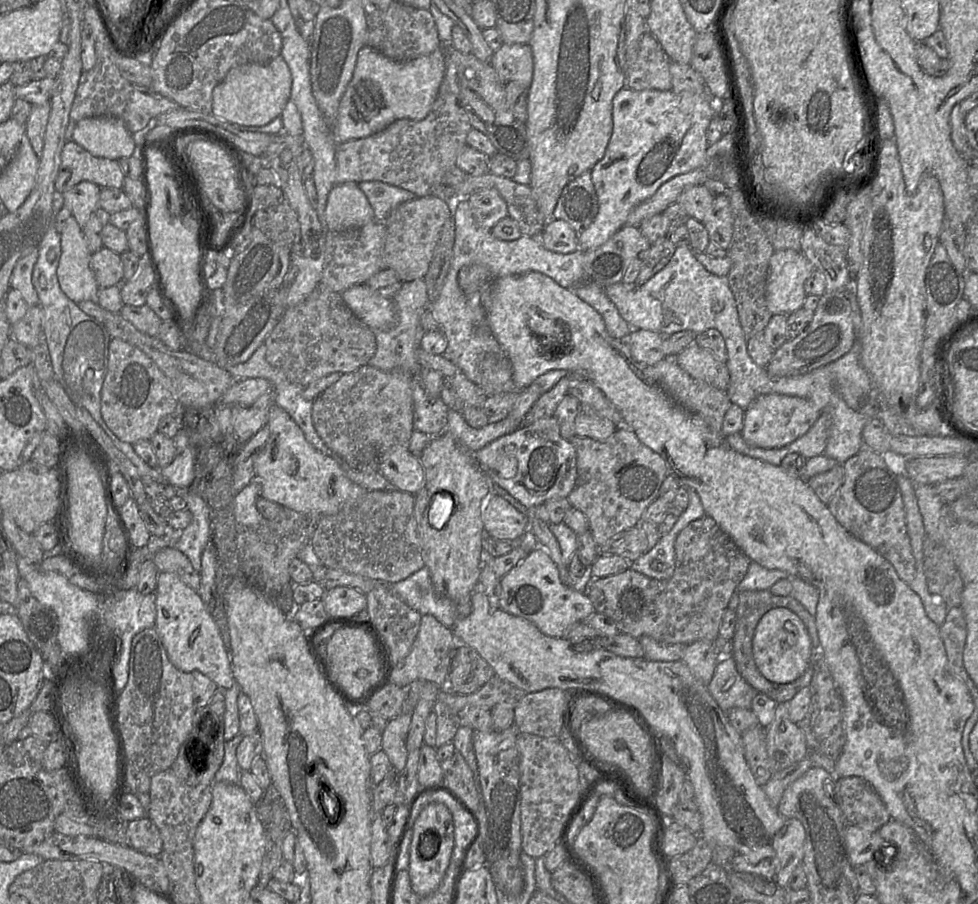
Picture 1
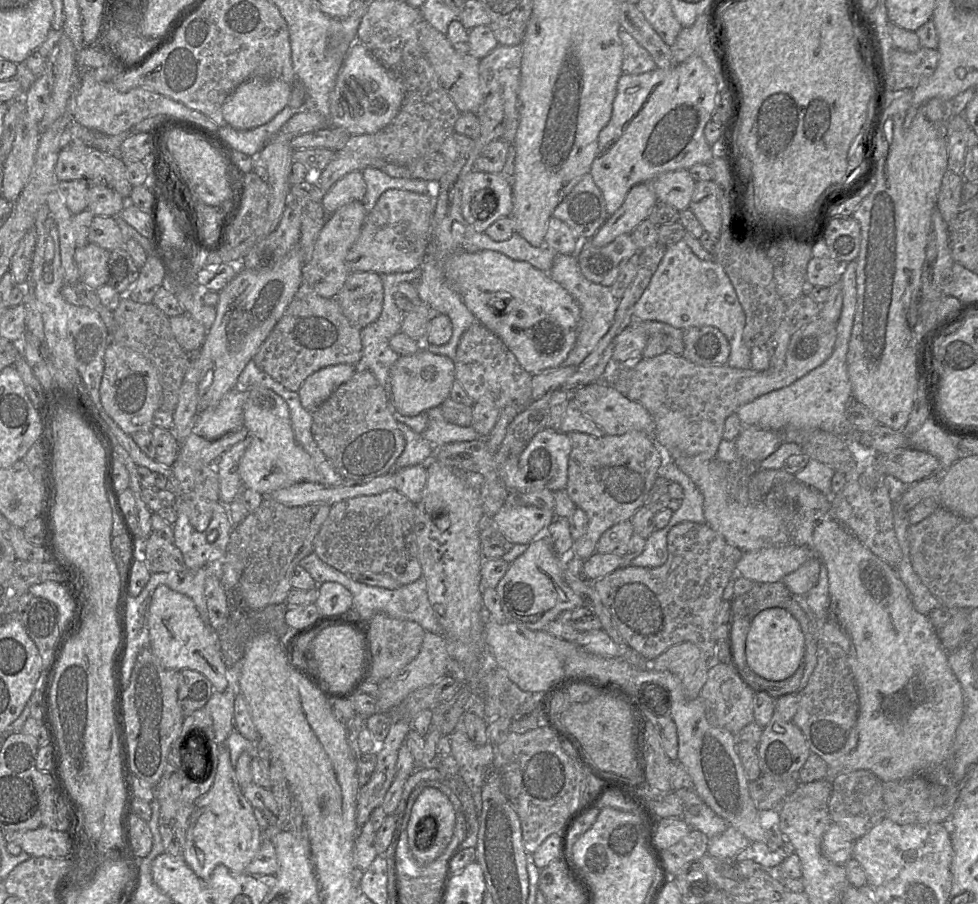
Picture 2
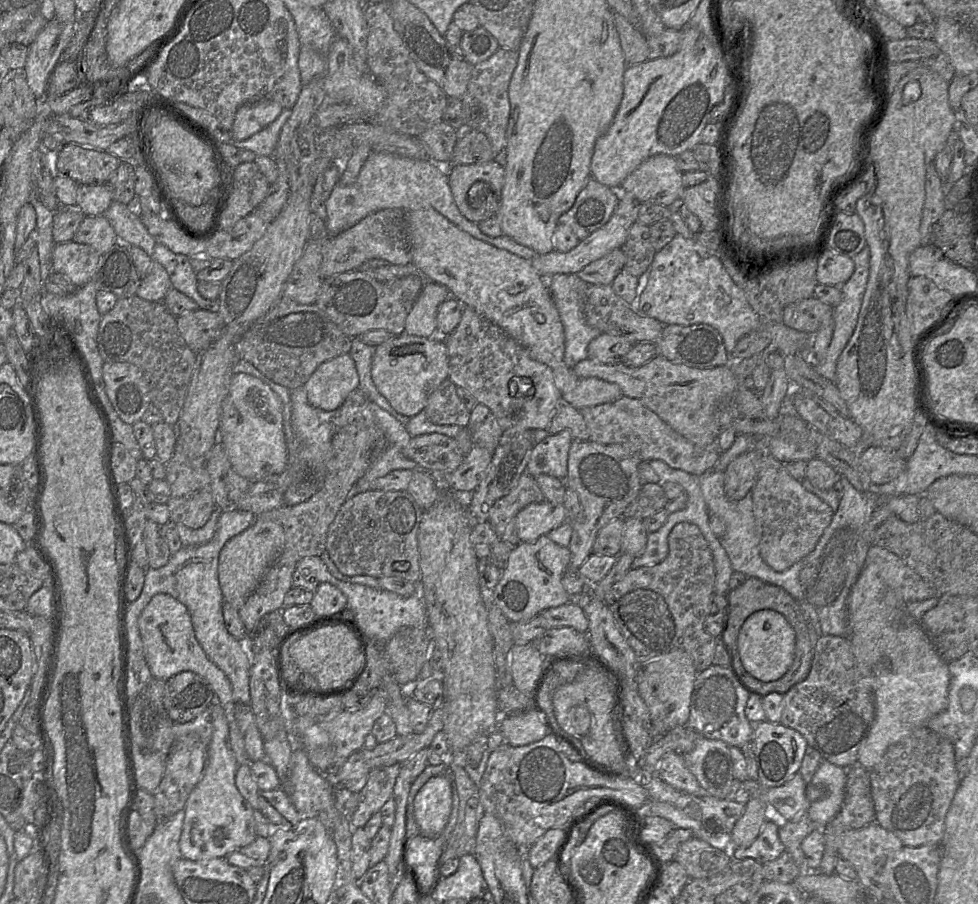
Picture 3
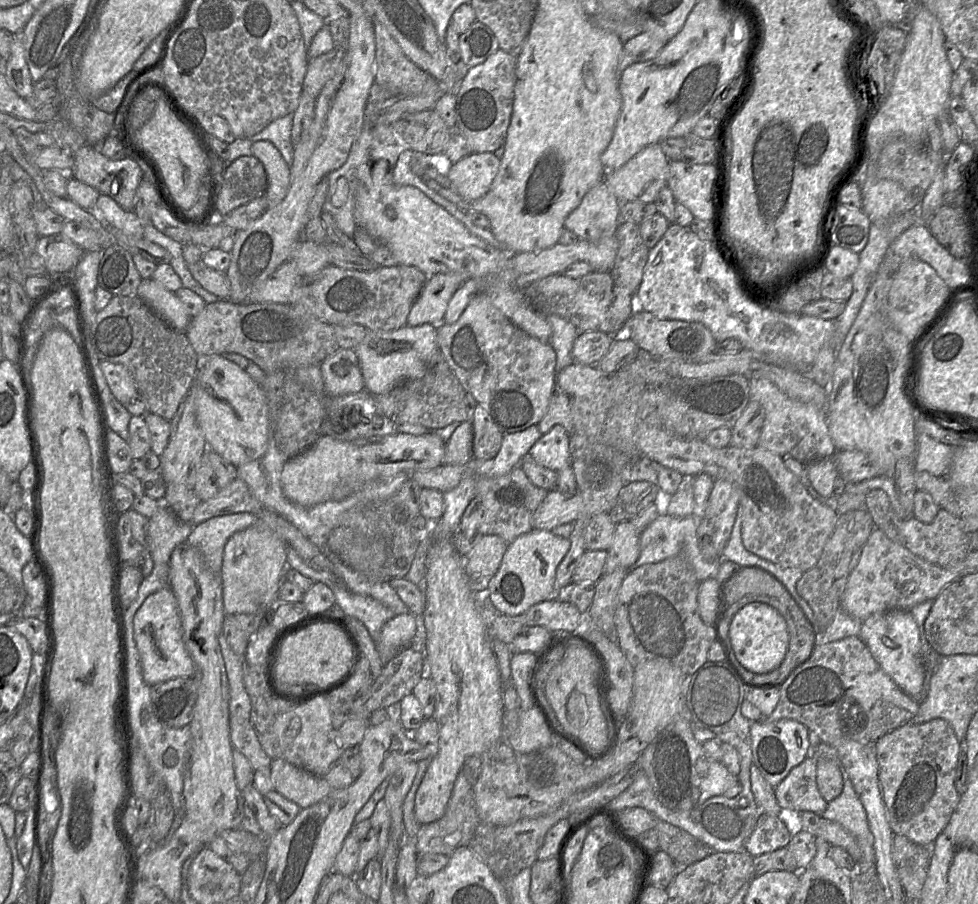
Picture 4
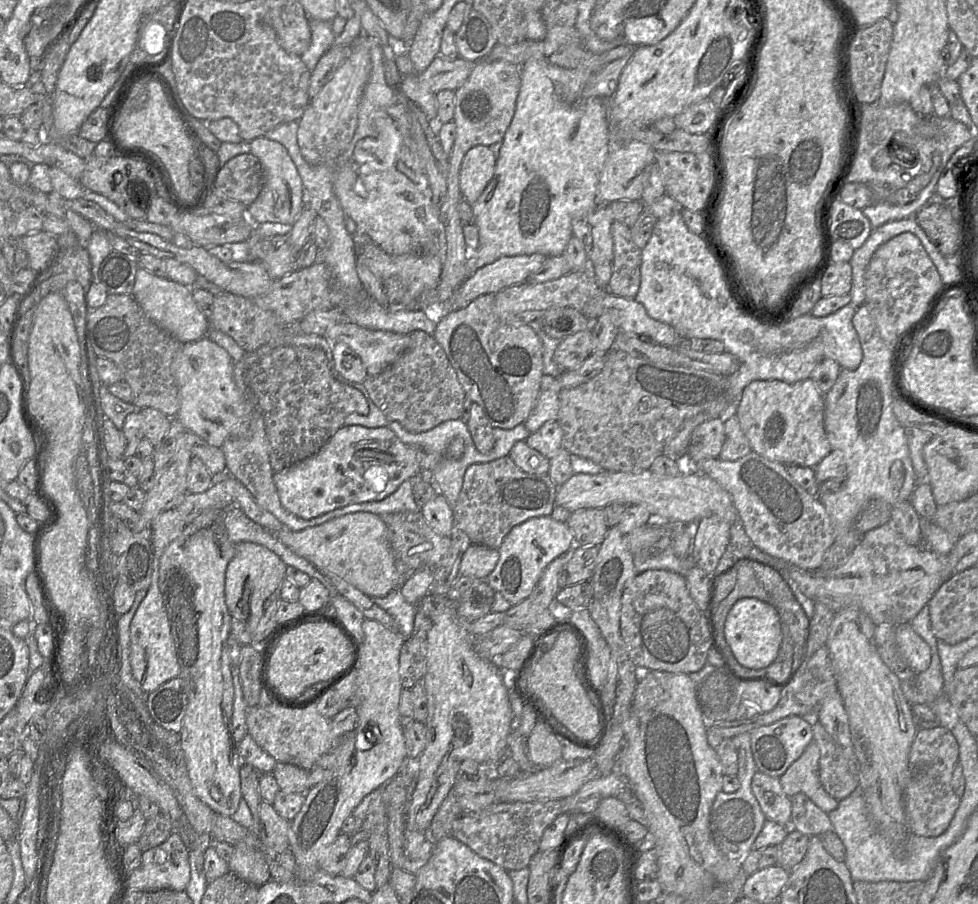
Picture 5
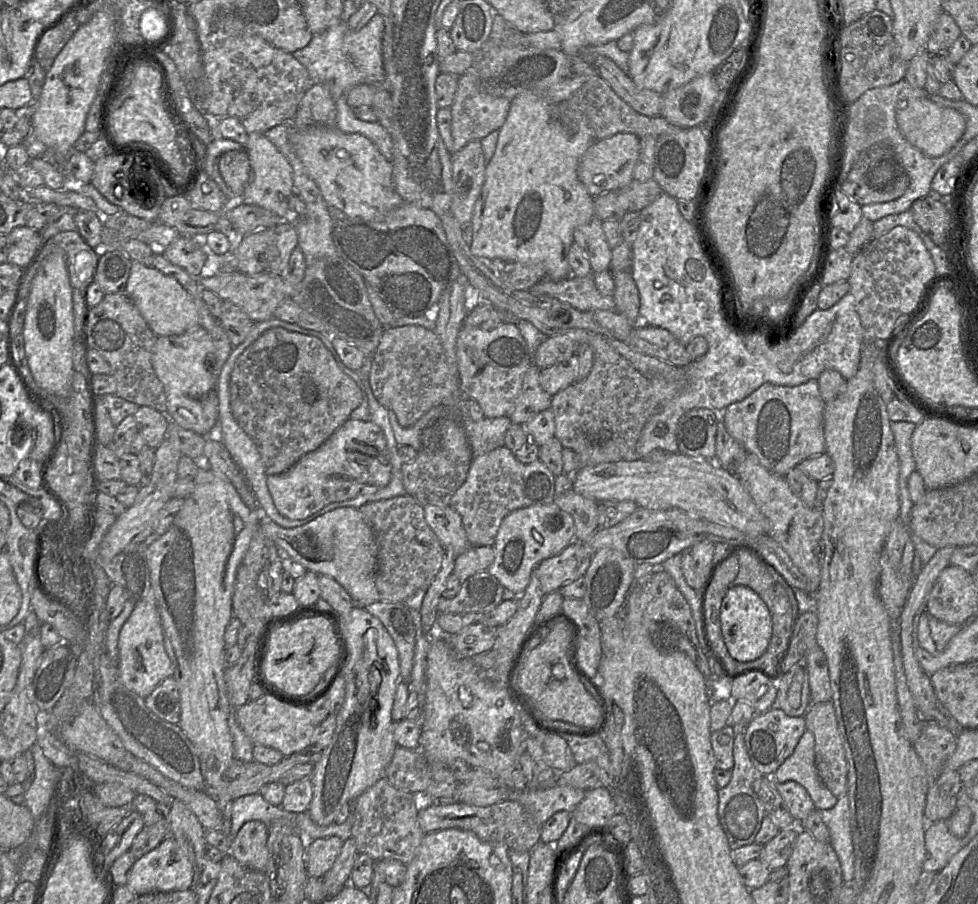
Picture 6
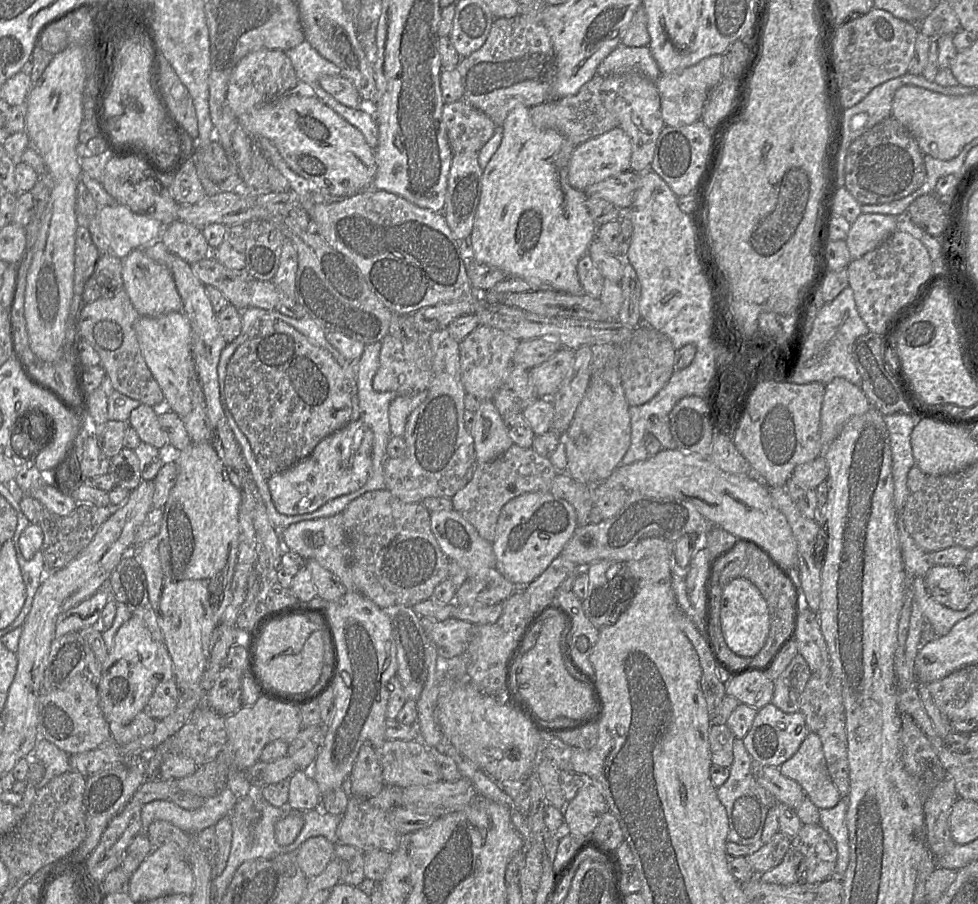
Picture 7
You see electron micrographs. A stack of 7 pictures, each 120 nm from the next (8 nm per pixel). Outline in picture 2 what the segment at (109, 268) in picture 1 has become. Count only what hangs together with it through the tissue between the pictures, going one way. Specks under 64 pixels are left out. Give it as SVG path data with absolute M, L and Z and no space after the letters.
M94 243L76 248L74 261L84 285L97 290L107 284L109 255L108 250Z

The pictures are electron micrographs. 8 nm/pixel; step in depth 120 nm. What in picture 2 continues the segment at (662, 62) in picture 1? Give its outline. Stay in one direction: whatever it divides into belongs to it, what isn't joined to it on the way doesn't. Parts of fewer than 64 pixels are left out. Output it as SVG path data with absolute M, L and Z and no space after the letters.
M621 29L619 37L623 46L623 73L637 75L657 68L649 52L627 31Z

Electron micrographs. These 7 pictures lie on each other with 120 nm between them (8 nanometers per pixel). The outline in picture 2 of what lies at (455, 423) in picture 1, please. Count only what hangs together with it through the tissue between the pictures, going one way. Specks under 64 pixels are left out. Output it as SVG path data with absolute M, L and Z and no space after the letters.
M440 407L429 409L426 413L428 424L421 435L434 446L479 439L479 435L471 426L464 427L448 422Z

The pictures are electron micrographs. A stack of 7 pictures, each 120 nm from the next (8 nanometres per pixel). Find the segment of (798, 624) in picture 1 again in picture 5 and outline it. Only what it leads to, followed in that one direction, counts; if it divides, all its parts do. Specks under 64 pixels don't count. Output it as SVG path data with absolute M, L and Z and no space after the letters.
M741 598L730 609L724 625L728 647L738 663L746 668L760 670L777 657L781 642L781 619L775 608L757 598Z

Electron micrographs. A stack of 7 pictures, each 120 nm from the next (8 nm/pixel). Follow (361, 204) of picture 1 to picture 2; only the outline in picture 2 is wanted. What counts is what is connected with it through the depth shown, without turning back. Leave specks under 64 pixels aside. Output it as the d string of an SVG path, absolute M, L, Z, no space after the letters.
M352 171L339 179L324 195L323 208L327 216L332 215L342 206L353 202L362 202L366 194L363 172Z

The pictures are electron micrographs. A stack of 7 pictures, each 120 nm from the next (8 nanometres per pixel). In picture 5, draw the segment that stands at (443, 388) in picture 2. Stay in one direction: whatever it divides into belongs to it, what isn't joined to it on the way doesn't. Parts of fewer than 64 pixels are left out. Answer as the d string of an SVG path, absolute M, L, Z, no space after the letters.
M350 321L328 328L323 337L348 345L361 358L368 375L381 373L410 346L409 334L370 330Z

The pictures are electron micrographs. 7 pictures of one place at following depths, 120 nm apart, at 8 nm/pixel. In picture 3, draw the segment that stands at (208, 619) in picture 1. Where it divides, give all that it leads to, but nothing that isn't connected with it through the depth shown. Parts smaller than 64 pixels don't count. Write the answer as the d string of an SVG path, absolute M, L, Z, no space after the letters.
M158 593L151 598L143 609L138 625L152 677L159 680L168 680L180 672L191 671L205 678L224 710L229 728L230 746L237 765L250 765L252 761L246 753L244 739L235 719L235 702L232 697L231 683L225 673L208 658L199 644L186 606L169 594Z

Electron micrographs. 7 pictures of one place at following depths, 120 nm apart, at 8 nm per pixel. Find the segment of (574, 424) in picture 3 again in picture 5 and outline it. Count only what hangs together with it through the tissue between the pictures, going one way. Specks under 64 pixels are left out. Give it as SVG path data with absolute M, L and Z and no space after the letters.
M543 374L536 405L523 423L530 433L539 430L547 421L557 420L561 390L562 387L557 377Z

